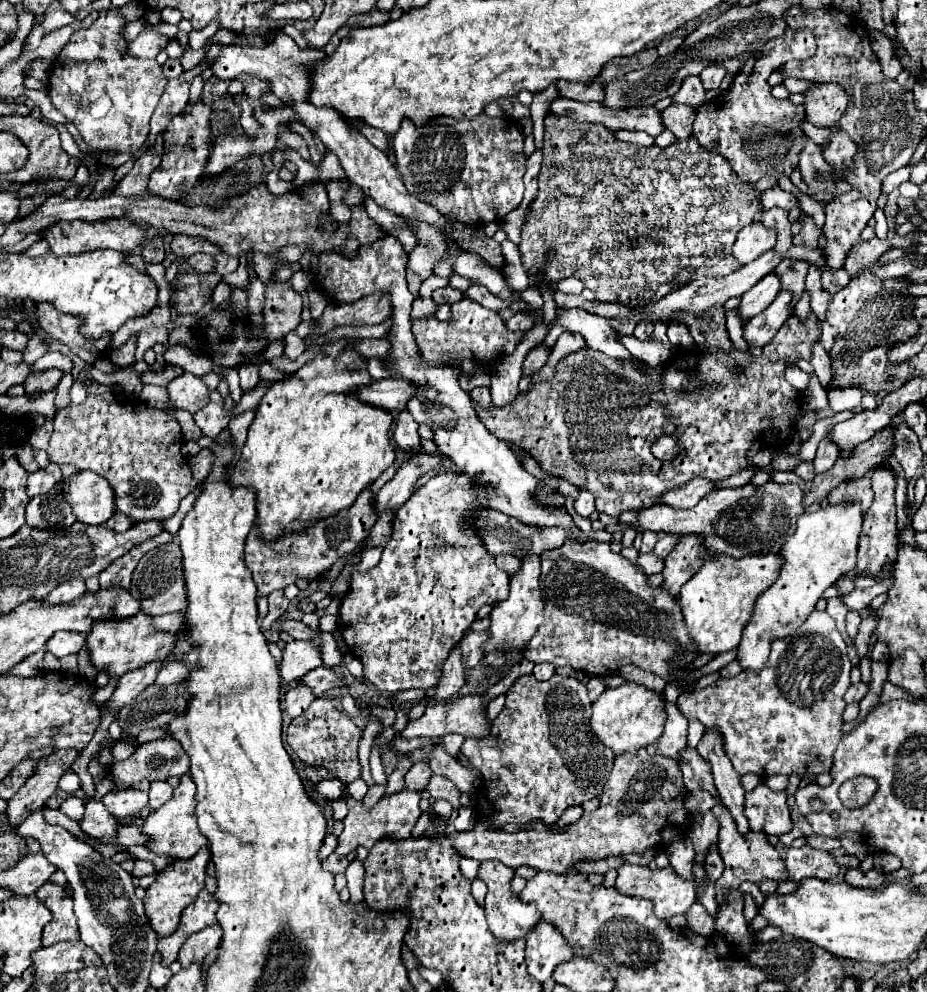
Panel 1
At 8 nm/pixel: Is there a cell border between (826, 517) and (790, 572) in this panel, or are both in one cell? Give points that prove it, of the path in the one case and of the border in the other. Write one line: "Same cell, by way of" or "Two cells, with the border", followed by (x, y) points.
Same cell, by way of (811, 544)

